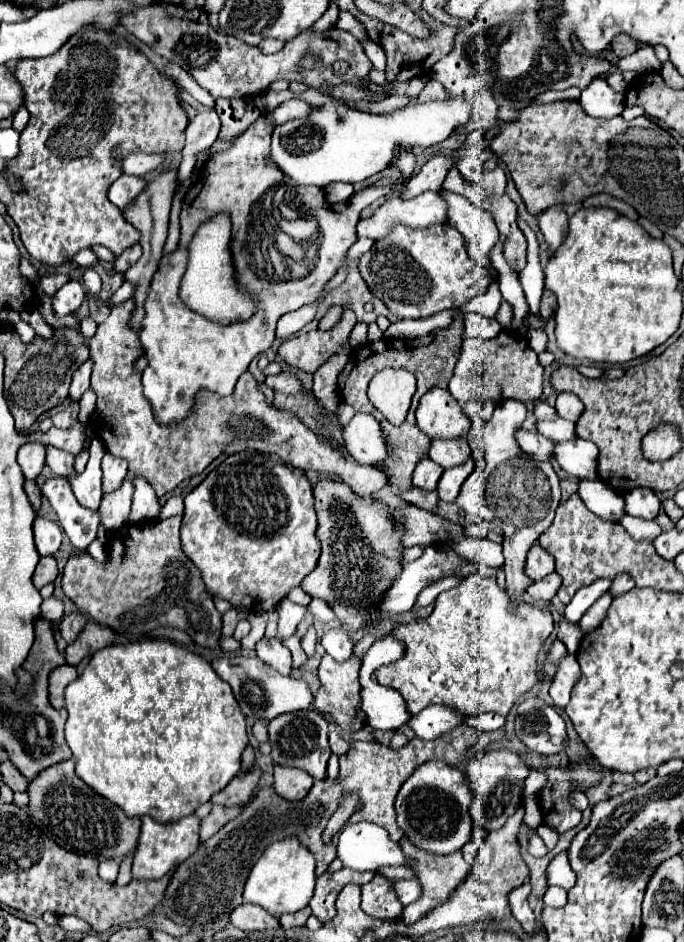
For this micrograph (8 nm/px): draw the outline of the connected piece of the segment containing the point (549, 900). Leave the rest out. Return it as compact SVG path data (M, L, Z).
M548 887L544 893L544 905L546 907L562 907L566 905L566 891L560 887Z

